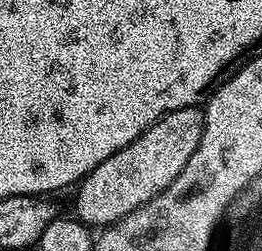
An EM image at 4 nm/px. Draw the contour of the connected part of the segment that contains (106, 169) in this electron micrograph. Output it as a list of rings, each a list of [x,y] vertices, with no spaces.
[[[191,105],[170,111],[160,117],[134,143],[122,147],[110,159],[98,163],[83,181],[76,193],[74,217],[87,227],[107,227],[121,221],[130,211],[154,199],[190,163],[190,155],[200,146],[204,130],[203,108]]]

